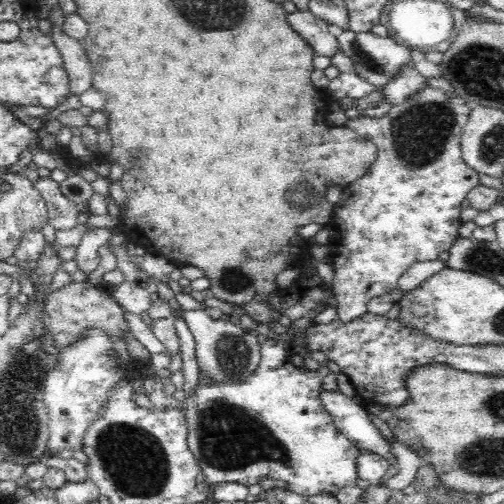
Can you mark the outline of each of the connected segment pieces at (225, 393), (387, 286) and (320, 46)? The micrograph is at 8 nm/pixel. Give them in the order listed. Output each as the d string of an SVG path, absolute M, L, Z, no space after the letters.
M258 335L257 341L261 359L250 376L236 382L207 382L199 374L198 387L193 393L186 392L186 399L179 404L187 415L188 448L199 462L207 481L212 485L231 482L249 487L258 484L262 478L272 478L287 482L288 490L303 497L315 494L335 497L340 488L356 485L360 448L337 429L319 397L322 379L329 373L327 365L322 364L316 371L298 368L291 361L291 346L282 339Z
M427 87L393 106L381 118L359 115L348 119L344 125L370 139L378 149L378 156L365 176L343 188L340 200L335 204L334 216L326 224L330 230L326 245L330 249L334 271L332 289L337 301L338 319L350 320L368 313L368 300L400 287L399 280L411 264L435 261L438 254L449 250L460 237L458 228L463 223L460 204L480 186L480 176L462 160L461 155L461 136L470 120L470 112L464 99L458 96L450 99L444 91Z
M309 10L295 11L287 14L287 23L294 32L308 42L310 49L320 56L332 58L342 47L328 30L328 23L316 18Z

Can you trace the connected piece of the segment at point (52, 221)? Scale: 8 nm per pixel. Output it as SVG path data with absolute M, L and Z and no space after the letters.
M40 178L33 186L47 204L49 224L55 230L70 230L78 224L80 211L76 203L60 191L60 184L51 178Z

